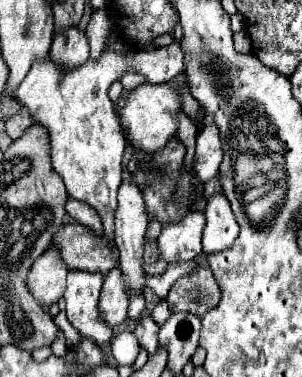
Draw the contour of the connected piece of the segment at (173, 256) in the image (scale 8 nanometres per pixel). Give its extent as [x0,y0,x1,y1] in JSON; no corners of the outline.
[157,208,205,264]

